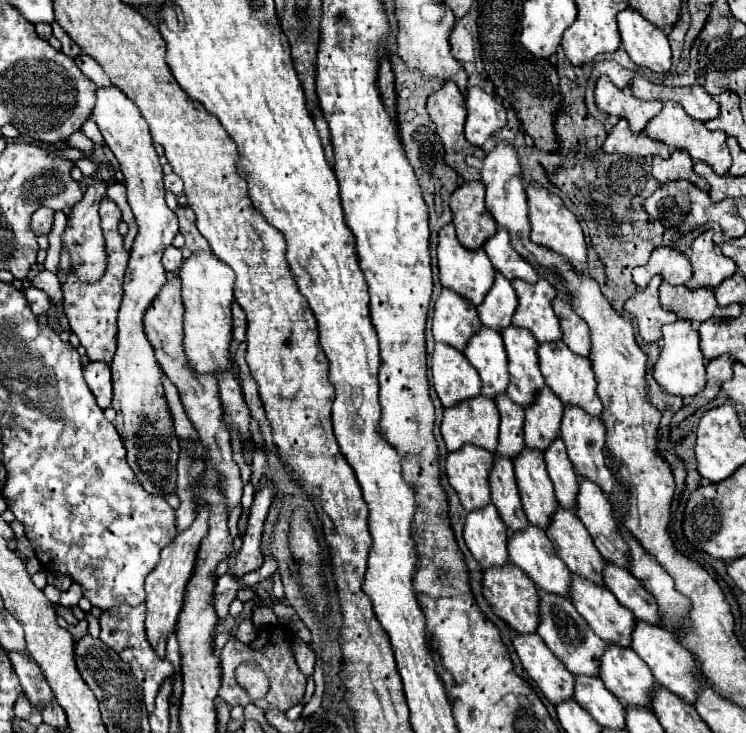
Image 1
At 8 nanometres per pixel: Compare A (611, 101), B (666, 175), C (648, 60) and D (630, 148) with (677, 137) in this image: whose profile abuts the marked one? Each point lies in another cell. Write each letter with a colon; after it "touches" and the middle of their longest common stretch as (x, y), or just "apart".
A: touches (653, 117)
B: touches (686, 151)
C: apart
D: touches (657, 140)

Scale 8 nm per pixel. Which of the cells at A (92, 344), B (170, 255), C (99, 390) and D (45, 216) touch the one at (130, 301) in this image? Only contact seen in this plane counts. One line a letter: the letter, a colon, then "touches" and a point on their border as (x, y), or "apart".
A: touches (120, 306)
B: touches (161, 259)
C: touches (111, 384)
D: apart

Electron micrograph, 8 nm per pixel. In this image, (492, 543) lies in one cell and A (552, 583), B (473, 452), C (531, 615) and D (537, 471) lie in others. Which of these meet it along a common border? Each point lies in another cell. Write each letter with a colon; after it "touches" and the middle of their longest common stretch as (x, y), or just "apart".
A: touches (506, 547)
B: touches (479, 507)
C: touches (495, 566)
D: apart

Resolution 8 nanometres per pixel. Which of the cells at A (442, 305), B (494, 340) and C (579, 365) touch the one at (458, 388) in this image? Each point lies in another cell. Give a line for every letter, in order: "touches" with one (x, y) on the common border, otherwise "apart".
A: touches (450, 344)
B: touches (475, 370)
C: apart

